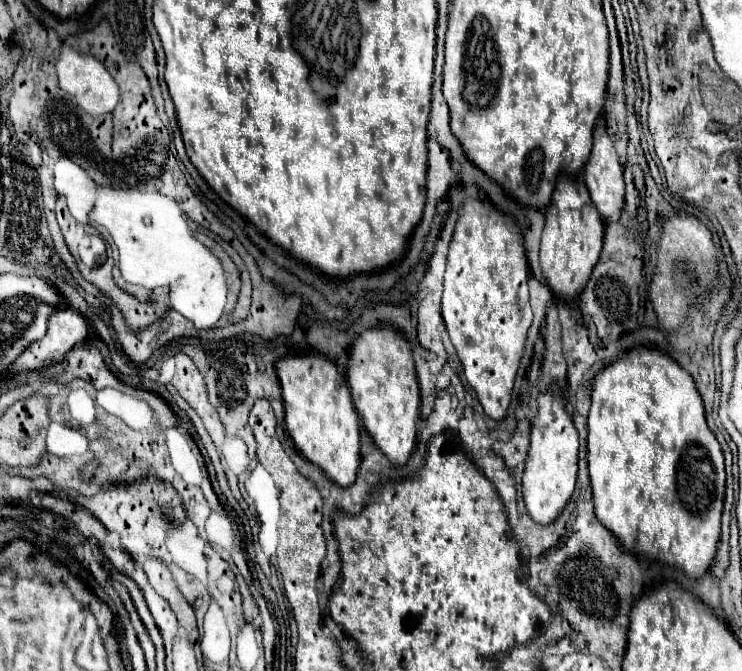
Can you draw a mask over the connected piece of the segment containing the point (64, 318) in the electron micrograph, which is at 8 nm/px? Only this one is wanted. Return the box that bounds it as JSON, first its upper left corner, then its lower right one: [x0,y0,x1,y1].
[2,309,90,377]

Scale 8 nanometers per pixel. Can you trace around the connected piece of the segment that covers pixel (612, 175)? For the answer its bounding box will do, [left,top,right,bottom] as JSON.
[584,121,624,223]

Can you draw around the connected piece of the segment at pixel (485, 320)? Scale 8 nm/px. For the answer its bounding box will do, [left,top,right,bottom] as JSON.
[442,199,532,421]

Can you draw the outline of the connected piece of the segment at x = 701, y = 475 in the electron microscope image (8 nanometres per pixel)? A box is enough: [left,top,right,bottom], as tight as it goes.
[588,347,726,579]

